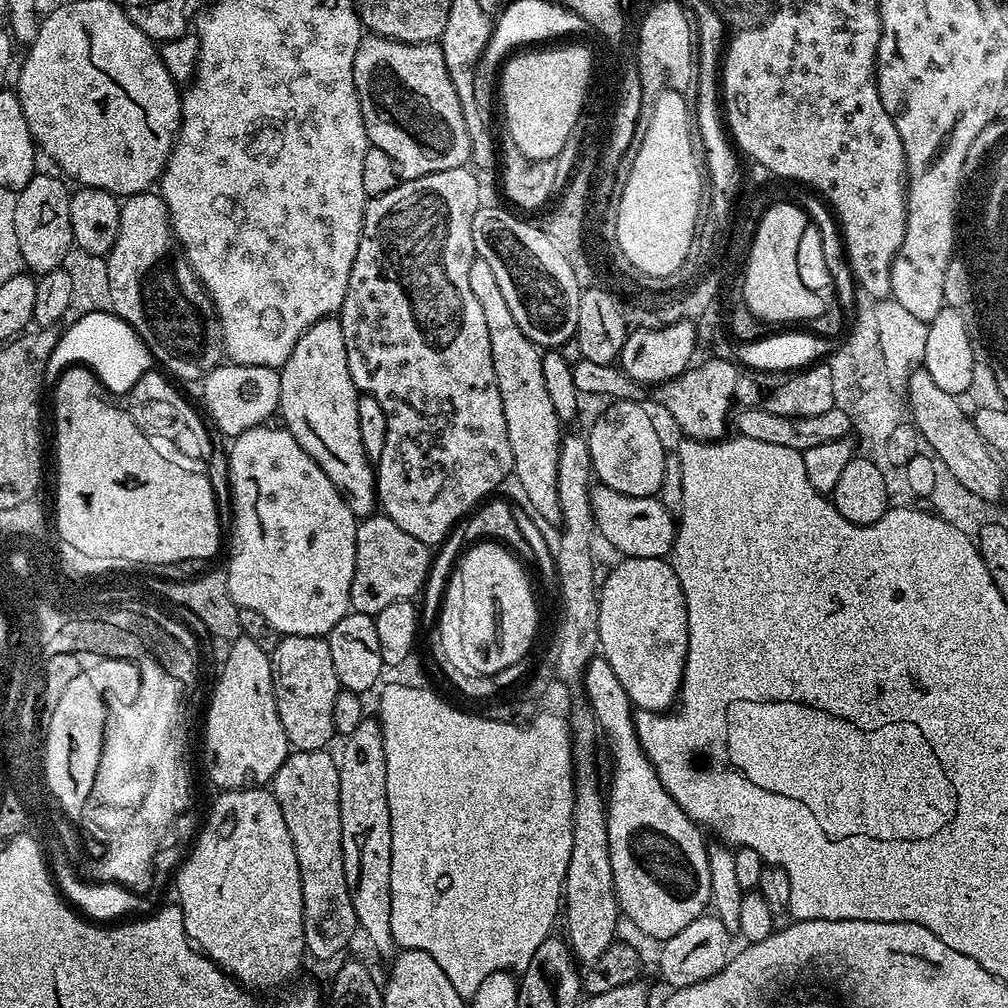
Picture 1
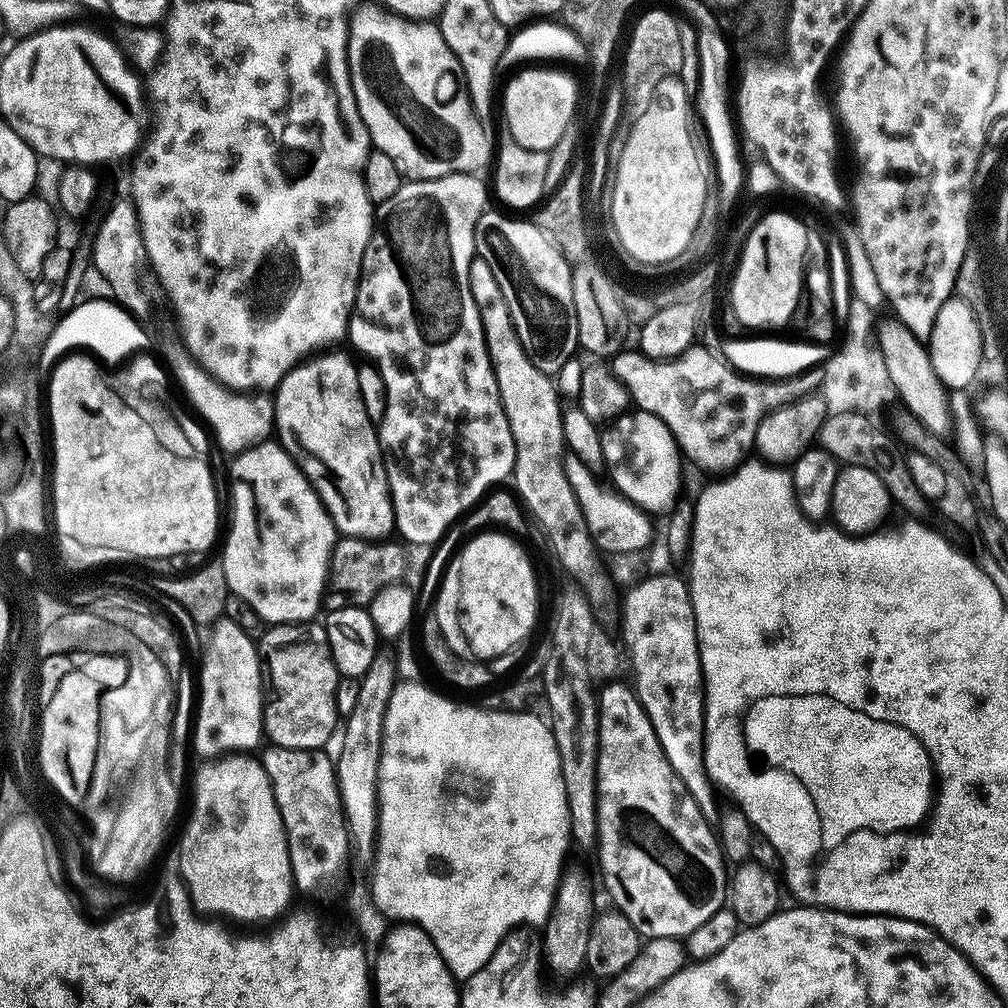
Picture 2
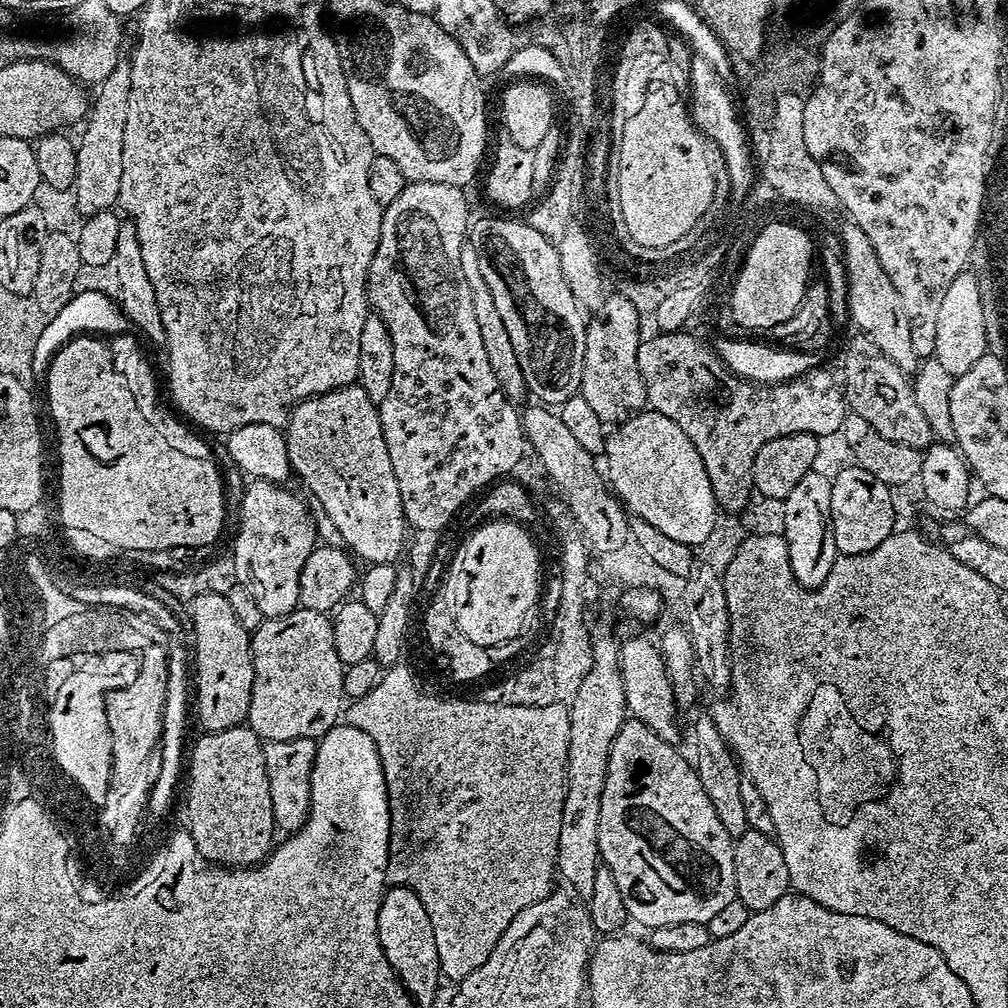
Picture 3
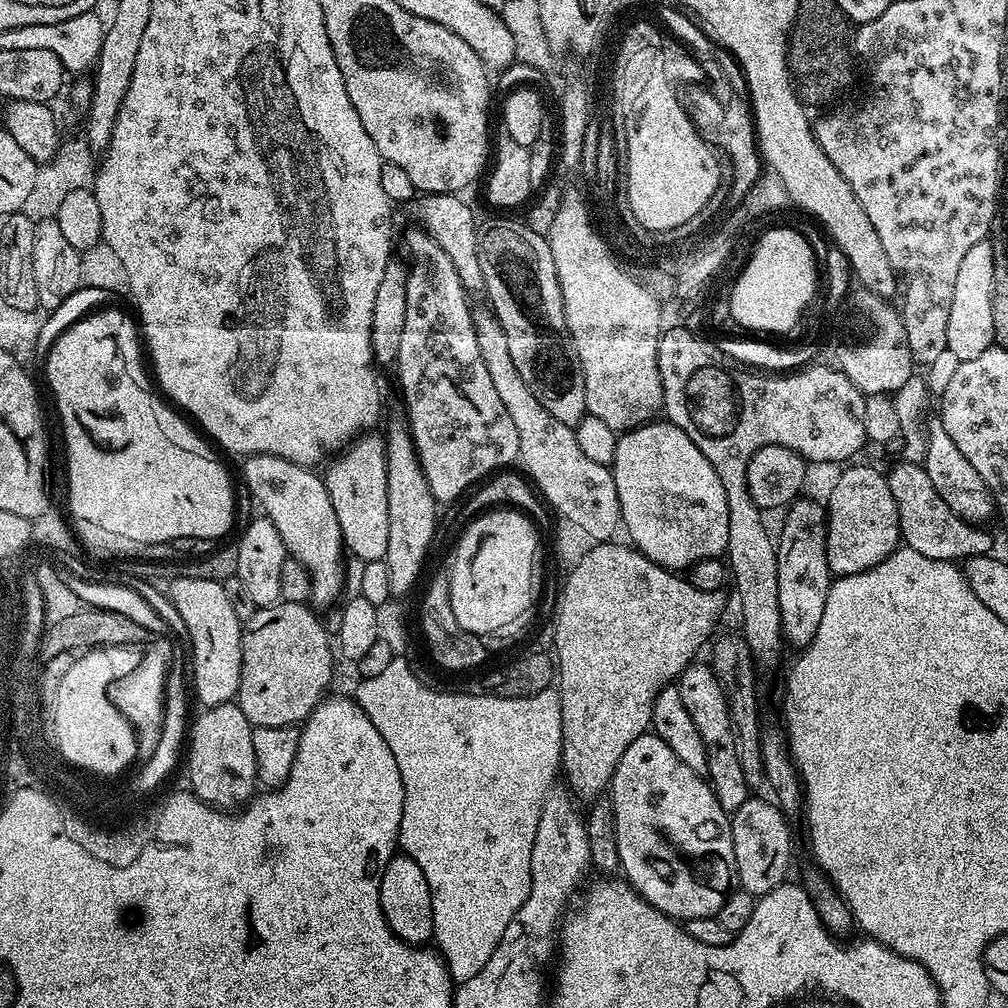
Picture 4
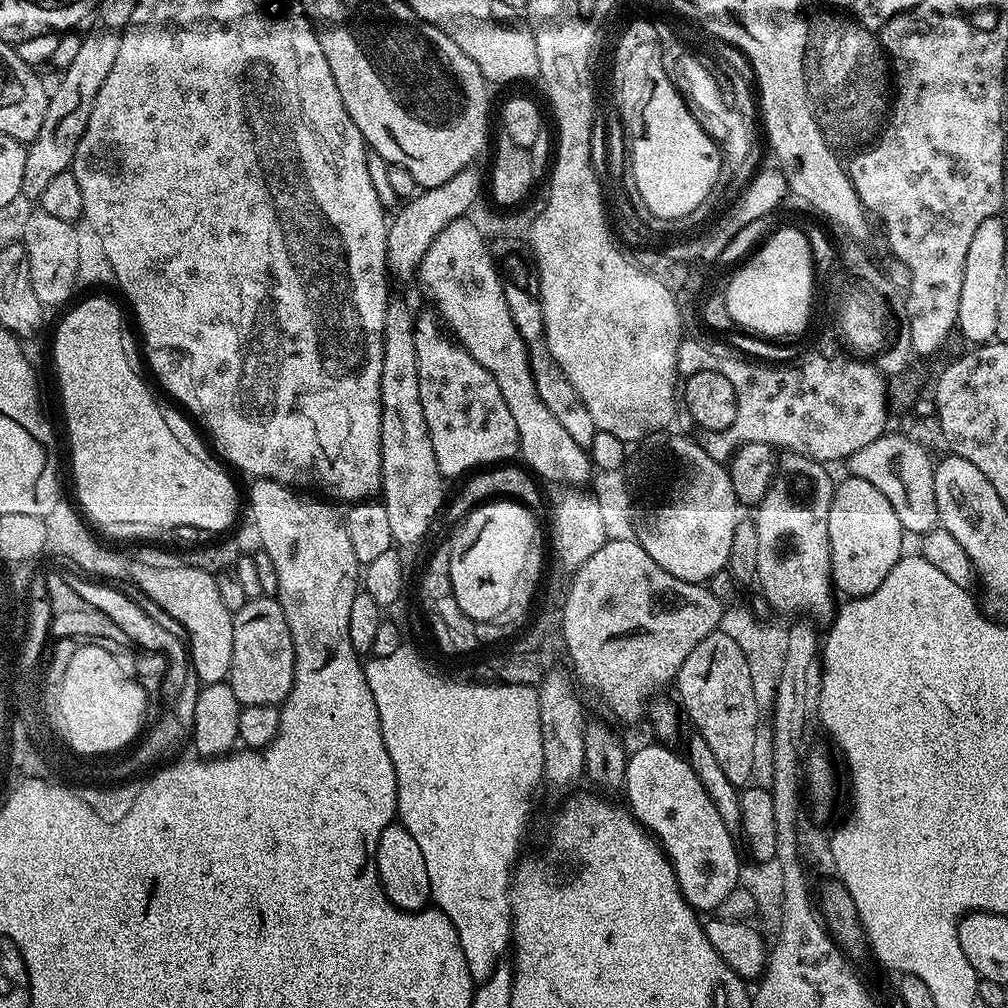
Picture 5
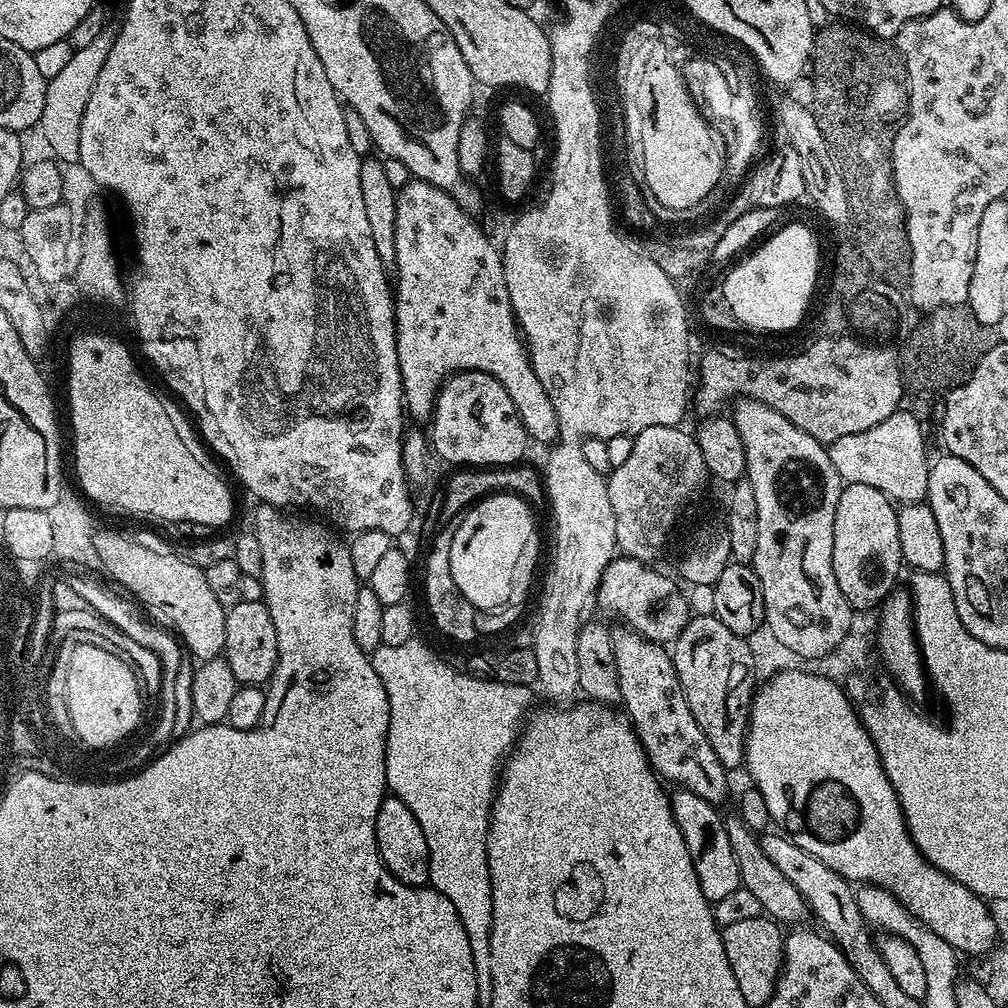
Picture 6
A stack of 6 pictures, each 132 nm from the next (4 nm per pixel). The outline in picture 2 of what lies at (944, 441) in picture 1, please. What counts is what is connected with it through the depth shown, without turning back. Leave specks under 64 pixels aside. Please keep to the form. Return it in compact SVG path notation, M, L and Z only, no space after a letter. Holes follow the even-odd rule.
M889 318L879 321L876 328L876 341L880 344L882 358L886 362L886 374L891 391L900 395L903 407L918 418L928 430L937 434L947 433L953 425L952 413L949 410L949 389L934 374L934 366L930 362L925 341L914 338L910 330L900 320Z

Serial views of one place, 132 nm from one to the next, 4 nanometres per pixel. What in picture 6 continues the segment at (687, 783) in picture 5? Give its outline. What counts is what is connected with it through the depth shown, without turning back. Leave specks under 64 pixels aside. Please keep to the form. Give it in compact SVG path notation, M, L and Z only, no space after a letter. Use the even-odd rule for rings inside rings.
M683 790L673 791L670 799L672 813L682 830L682 838L686 838L686 850L690 850L690 858L694 862L702 894L709 902L726 898L726 894L741 887L741 882L734 850L730 850L730 838L724 825L725 817L720 816L721 809L706 802L704 798L698 798L698 794Z

